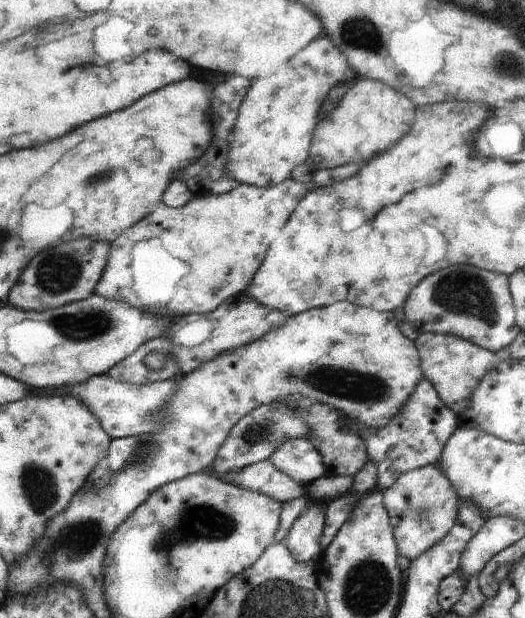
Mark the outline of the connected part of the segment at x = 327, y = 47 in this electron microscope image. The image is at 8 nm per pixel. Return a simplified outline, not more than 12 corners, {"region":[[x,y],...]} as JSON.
{"region":[[326,34],[251,80],[226,174],[267,188],[311,154],[358,73]]}

